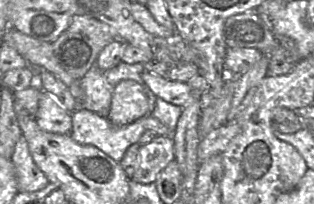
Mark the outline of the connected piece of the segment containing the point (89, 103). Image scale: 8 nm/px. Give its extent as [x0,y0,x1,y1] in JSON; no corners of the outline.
[79,62,143,118]

